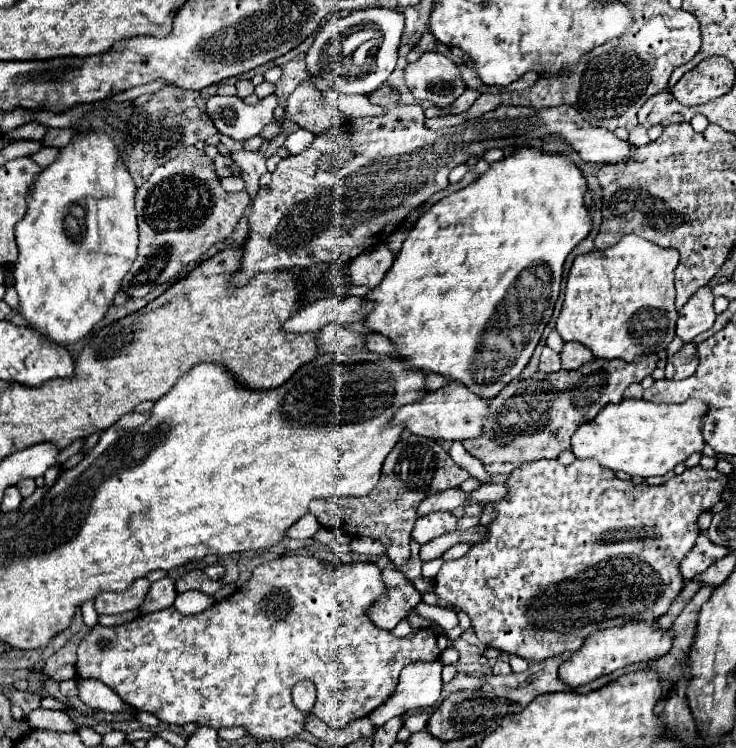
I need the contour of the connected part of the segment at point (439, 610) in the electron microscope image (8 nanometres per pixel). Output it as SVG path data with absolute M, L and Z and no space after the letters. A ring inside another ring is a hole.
M418 603L418 613L434 623L438 623L438 627L442 631L450 631L458 625L458 615L452 611L452 609L446 609L446 607L432 607L432 605L426 605L426 603Z

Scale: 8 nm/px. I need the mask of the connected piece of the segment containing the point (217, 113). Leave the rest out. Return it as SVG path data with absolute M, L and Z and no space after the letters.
M214 95L214 97L210 97L210 99L206 101L206 111L208 111L208 115L212 117L212 121L214 121L214 125L216 125L216 129L218 129L220 133L224 133L224 135L228 135L228 137L232 137L232 139L236 139L236 141L246 141L246 139L258 135L258 133L262 131L262 127L268 125L268 123L274 119L272 111L276 109L276 105L278 105L276 95L270 95L268 99L262 99L258 105L248 105L248 103L244 103L244 101L242 101L240 97L236 97L236 95L234 95L234 97Z

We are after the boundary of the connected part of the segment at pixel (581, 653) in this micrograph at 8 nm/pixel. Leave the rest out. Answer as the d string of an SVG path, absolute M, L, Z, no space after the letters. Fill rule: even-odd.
M656 623L652 625L622 625L622 627L612 627L604 629L600 633L592 633L584 645L572 653L570 659L566 659L560 665L560 681L570 685L570 687L580 687L586 685L600 675L608 675L616 669L634 665L634 663L648 663L650 659L660 659L670 651L672 645L672 635L670 631L660 631Z

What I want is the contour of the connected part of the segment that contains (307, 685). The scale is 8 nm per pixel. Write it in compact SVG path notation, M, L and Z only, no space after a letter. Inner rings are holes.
M309 680L297 683L292 690L294 705L301 711L310 713L316 700L316 689Z

